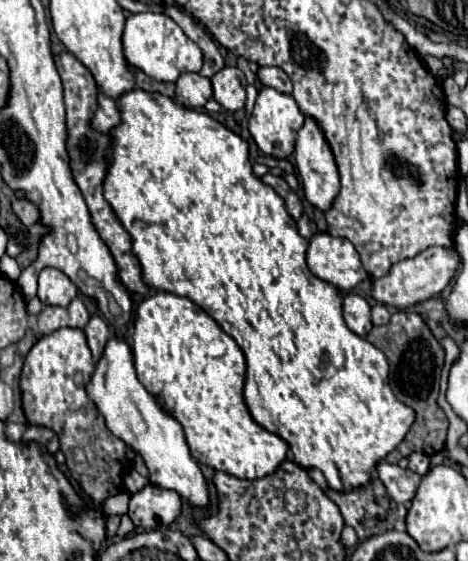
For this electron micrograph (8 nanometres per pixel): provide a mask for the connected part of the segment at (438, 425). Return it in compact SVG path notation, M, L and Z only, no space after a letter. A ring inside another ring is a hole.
M397 311L393 313L389 325L373 327L367 337L369 343L373 343L389 361L389 385L395 393L395 397L409 405L415 411L415 423L411 425L409 433L397 447L397 451L403 457L409 457L413 451L435 455L443 451L447 427L449 421L441 407L437 405L437 393L439 393L439 377L445 363L445 353L435 335L429 331L425 321L415 311Z

